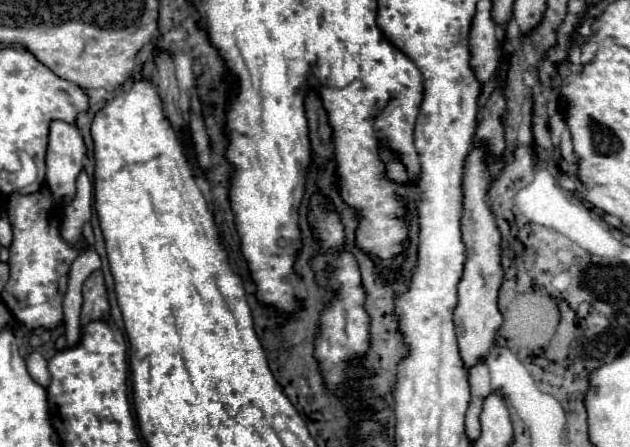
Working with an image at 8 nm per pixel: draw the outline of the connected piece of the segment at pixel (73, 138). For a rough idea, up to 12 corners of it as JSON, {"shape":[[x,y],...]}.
{"shape":[[54,121],[46,185],[66,207],[86,145],[76,125]]}

